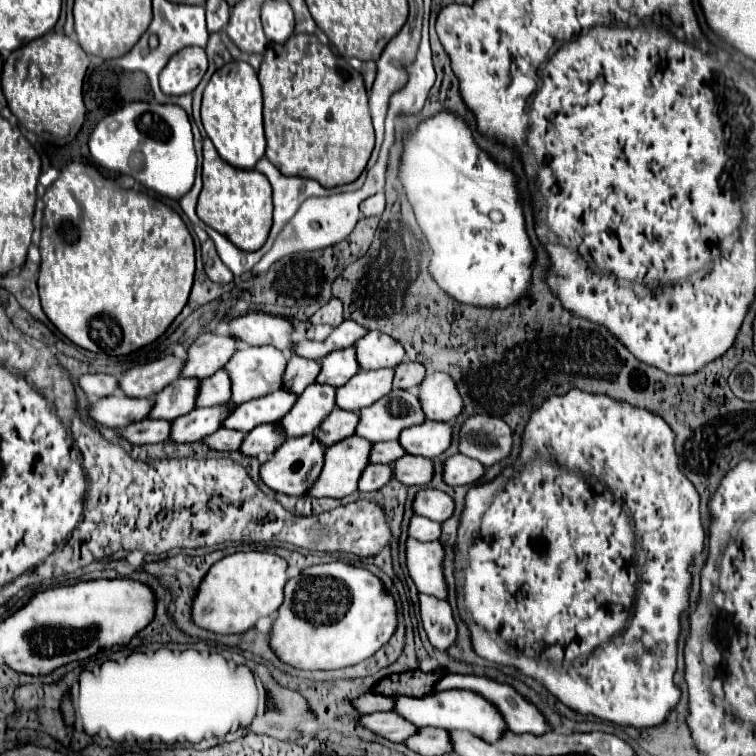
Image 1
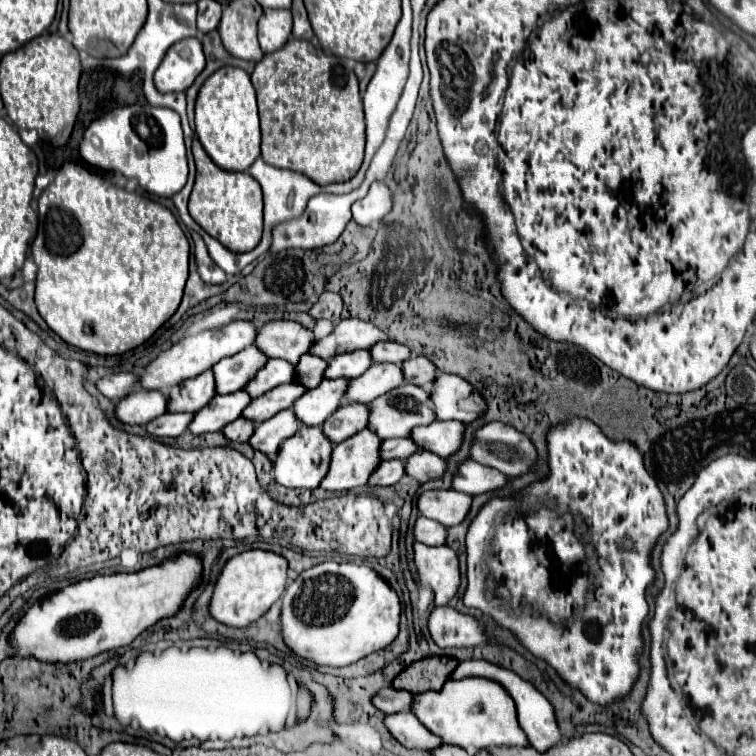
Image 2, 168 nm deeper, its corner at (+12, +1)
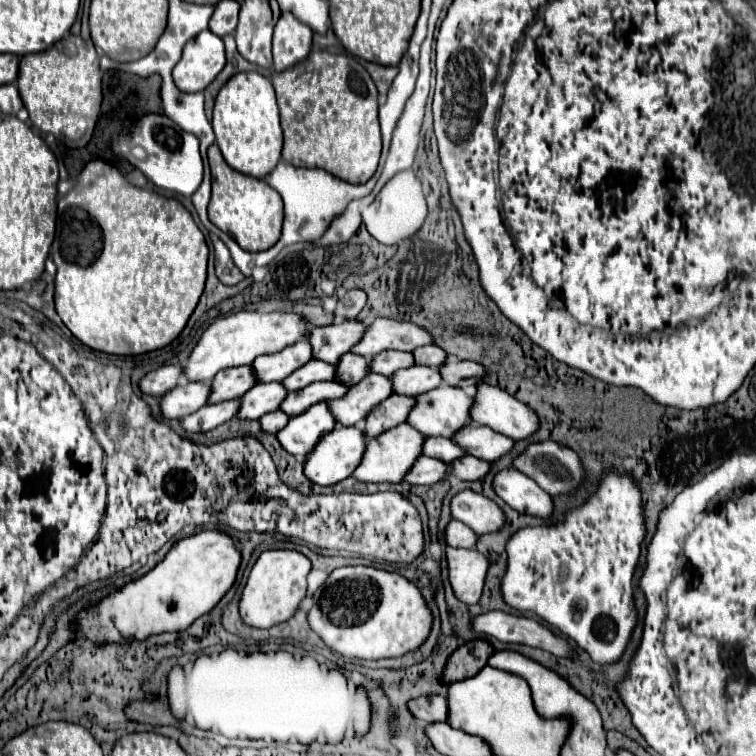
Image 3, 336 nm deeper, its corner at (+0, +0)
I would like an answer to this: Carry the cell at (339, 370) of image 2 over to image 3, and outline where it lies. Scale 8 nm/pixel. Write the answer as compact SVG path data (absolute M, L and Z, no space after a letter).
M382 351L380 355L372 357L368 363L370 373L380 373L380 375L392 375L398 369L410 367L412 365L412 353L404 351Z

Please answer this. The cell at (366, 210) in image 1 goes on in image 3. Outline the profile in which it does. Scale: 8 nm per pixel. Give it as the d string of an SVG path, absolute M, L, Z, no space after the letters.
M410 169L396 173L382 187L382 191L374 199L374 203L370 203L368 207L362 207L362 221L368 229L368 233L384 245L396 245L402 239L414 235L422 227L424 219L426 219L426 201L424 201L422 185Z

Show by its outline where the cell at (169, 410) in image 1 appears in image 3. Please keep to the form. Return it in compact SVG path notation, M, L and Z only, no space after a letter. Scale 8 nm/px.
M232 367L232 369L224 369L220 371L212 383L210 383L210 397L208 403L220 403L220 401L228 401L228 399L238 399L242 397L252 385L254 385L254 377L252 377L252 369L246 367Z

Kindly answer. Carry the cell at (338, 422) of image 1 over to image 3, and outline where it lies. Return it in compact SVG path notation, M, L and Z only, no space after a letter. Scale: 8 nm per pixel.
M390 395L384 403L378 403L368 417L364 419L364 437L372 439L380 433L384 433L386 429L392 429L400 423L406 421L410 409L414 405L412 397L404 397L404 395Z

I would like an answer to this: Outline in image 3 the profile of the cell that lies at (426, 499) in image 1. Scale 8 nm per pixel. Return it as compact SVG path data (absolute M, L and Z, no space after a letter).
M464 489L452 497L450 513L454 519L472 527L476 535L498 531L506 521L504 513L492 499L470 489Z

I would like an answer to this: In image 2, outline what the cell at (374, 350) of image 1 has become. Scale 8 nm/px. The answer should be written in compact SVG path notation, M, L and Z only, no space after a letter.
M386 342L386 344L376 344L370 348L370 354L374 362L406 362L410 358L410 348L398 342Z

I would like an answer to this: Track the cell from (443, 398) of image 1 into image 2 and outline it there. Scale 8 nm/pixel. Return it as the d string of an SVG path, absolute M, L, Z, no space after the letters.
M440 372L436 390L432 390L434 410L440 420L460 420L470 424L486 412L484 396L464 378Z

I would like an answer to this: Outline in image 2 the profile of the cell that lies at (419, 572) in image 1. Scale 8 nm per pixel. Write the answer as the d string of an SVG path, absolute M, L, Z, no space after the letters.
M416 542L414 544L414 562L416 562L418 576L420 576L422 584L430 586L434 590L436 606L448 604L456 596L458 586L460 586L460 562L458 562L456 552L450 546L436 546L434 548L434 546L426 546L426 544Z

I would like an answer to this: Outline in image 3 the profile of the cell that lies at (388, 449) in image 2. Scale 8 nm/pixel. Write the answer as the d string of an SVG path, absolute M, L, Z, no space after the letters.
M428 437L424 443L424 453L428 457L436 457L436 459L444 459L444 463L450 463L462 455L466 455L452 439L444 439L444 437Z

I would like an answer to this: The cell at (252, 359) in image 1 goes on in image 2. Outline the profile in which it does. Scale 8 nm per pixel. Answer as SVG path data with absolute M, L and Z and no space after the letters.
M268 360L268 366L264 366L264 370L260 370L260 374L244 390L248 390L248 394L258 398L272 388L276 388L280 384L294 382L294 380L296 380L296 368L290 362Z

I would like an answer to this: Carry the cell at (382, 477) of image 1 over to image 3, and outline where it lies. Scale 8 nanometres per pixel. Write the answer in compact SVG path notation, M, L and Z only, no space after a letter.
M422 457L416 461L416 465L412 465L412 471L408 471L408 475L404 475L402 481L410 485L432 485L444 479L446 475L448 475L448 465L444 461Z

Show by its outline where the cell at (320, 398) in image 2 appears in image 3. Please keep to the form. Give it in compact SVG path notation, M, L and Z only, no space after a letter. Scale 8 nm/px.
M370 373L360 383L352 385L344 399L332 399L326 403L328 409L332 409L332 415L338 425L356 425L370 413L372 407L376 407L388 395L392 395L390 379L384 375Z

